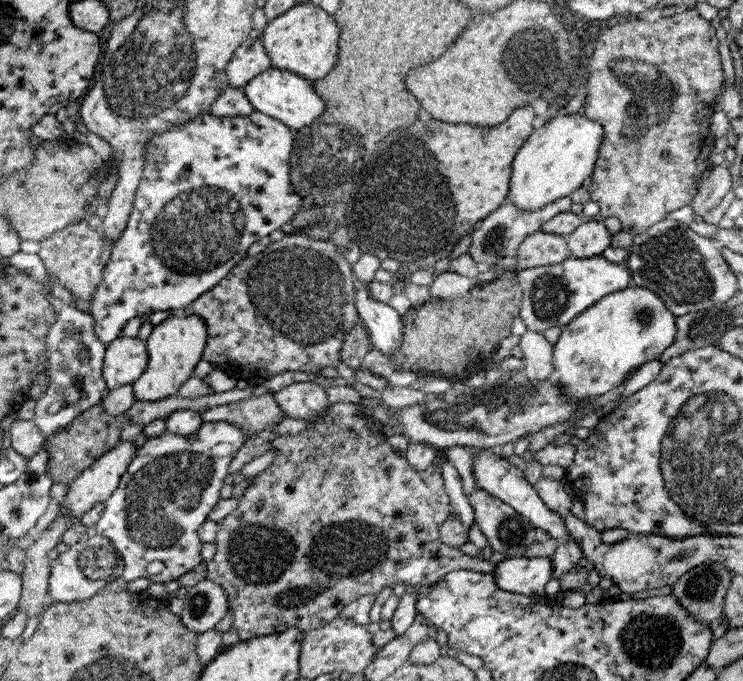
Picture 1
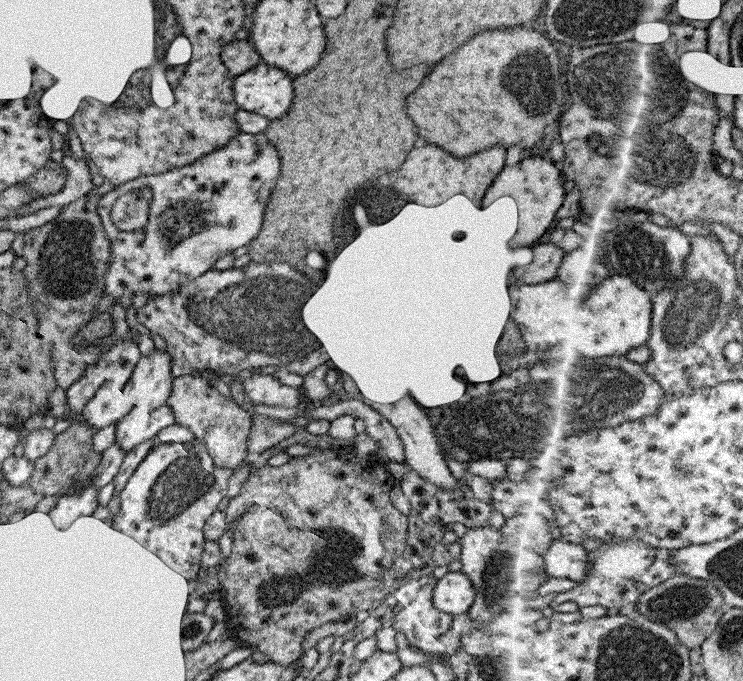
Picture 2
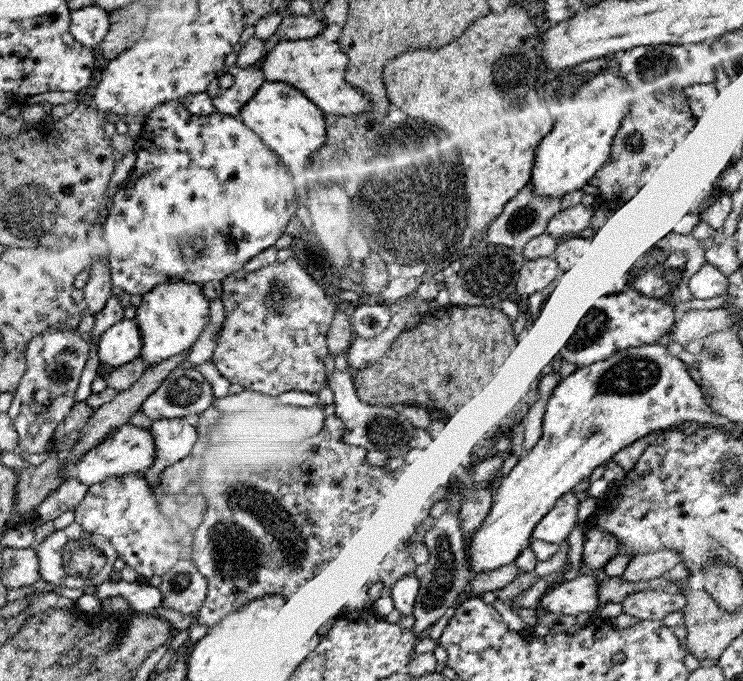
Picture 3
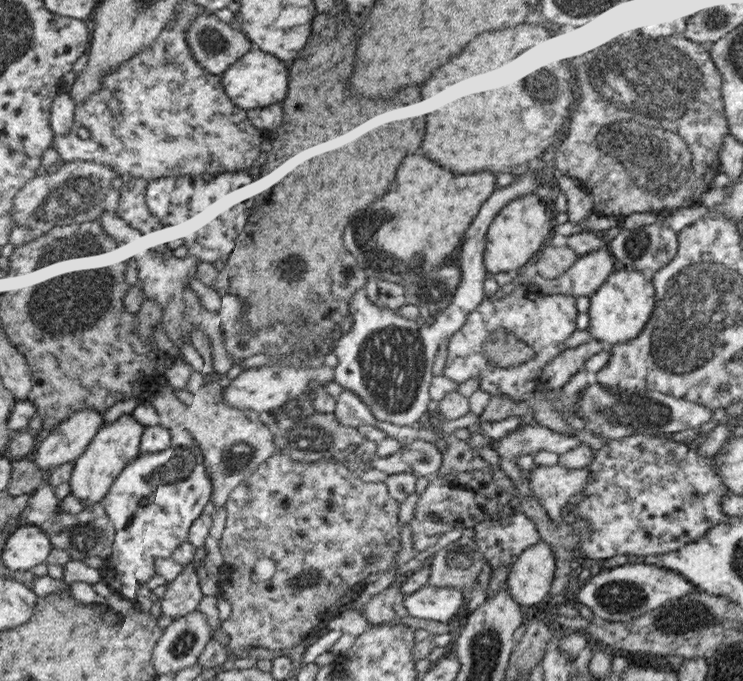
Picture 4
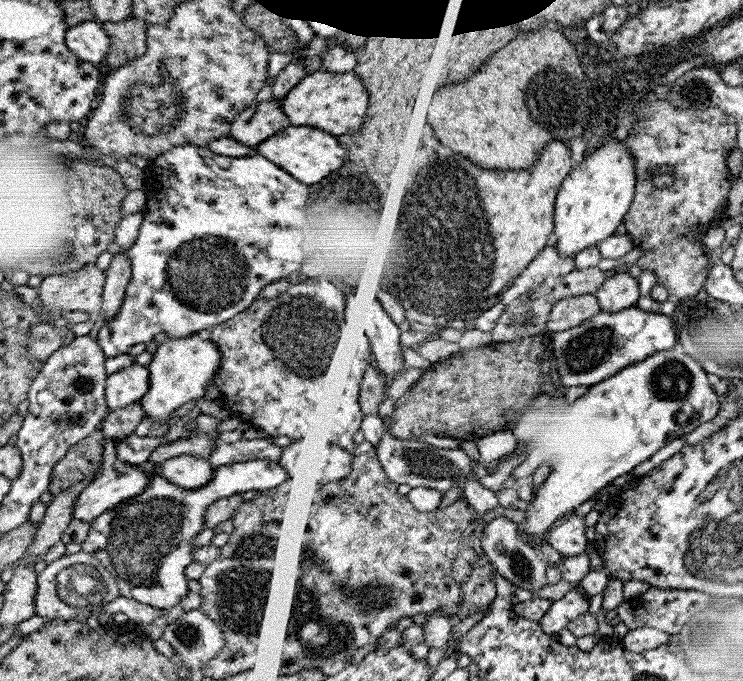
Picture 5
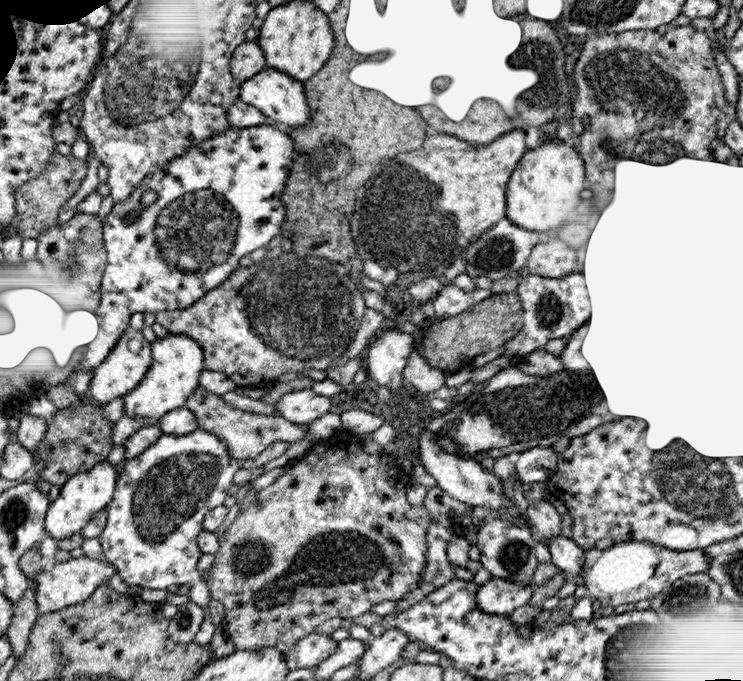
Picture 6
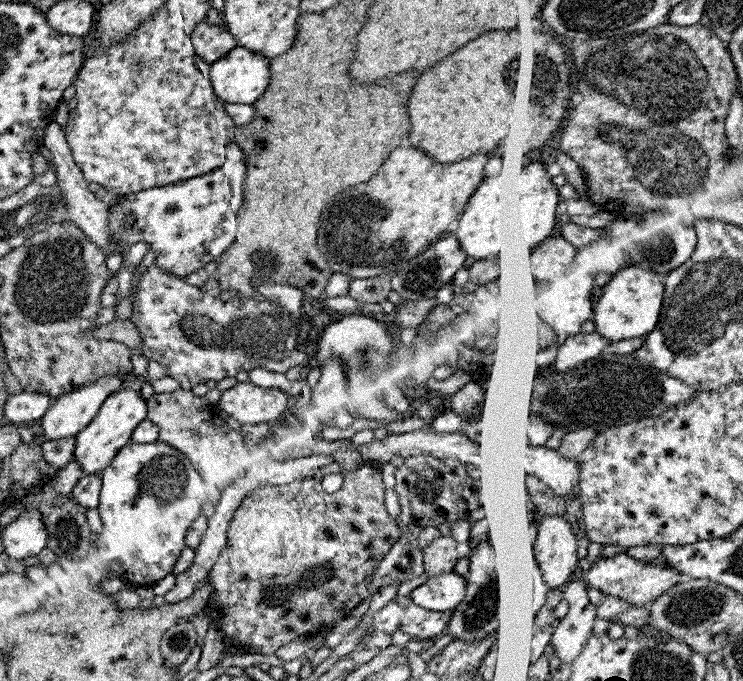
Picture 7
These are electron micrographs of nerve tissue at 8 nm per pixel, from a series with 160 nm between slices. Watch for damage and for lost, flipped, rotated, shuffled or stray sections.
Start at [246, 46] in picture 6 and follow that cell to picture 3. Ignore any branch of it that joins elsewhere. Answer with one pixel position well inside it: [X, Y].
[247, 83]

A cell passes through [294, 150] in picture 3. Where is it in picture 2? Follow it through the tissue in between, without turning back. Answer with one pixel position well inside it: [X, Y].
[266, 91]

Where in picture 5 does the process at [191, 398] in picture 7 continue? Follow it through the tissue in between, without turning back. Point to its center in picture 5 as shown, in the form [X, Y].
[249, 450]

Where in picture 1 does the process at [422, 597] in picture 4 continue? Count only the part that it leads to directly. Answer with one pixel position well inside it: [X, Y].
[519, 575]

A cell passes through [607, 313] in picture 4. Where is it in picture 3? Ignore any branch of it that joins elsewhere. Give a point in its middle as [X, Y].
[602, 407]

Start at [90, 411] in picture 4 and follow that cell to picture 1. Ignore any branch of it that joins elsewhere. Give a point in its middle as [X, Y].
[126, 360]

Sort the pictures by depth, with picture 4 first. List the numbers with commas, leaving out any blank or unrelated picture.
4, 7, 2, 6, 1, 5, 3

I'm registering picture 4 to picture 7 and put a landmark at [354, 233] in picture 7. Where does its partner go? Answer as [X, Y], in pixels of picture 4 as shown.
[384, 238]

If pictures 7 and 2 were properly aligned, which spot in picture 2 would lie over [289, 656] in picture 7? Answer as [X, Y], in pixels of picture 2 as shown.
[301, 649]

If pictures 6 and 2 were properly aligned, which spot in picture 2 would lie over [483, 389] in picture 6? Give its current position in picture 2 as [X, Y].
[476, 396]

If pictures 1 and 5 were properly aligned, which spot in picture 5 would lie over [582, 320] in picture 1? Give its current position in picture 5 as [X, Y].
[606, 381]

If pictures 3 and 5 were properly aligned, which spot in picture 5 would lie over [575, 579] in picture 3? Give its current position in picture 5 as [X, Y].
[596, 586]

